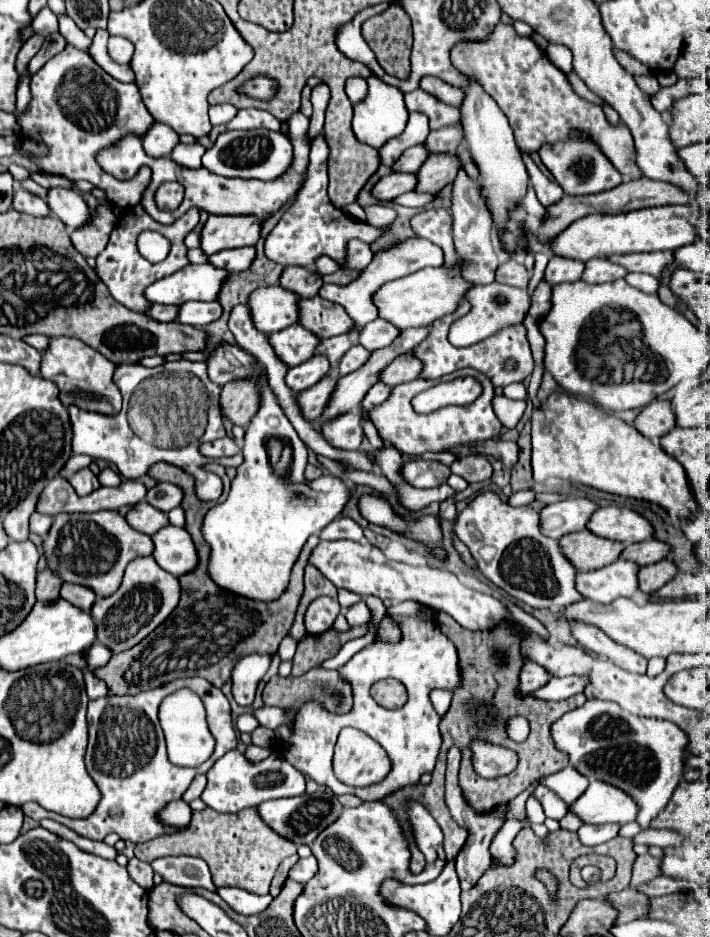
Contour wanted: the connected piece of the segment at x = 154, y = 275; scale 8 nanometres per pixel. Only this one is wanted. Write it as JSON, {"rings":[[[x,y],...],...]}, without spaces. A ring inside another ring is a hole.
{"rings":[[[131,206],[123,210],[123,216],[119,216],[117,226],[111,232],[111,240],[107,244],[107,248],[97,256],[97,274],[99,278],[105,282],[105,286],[109,288],[109,292],[113,294],[113,298],[117,302],[121,302],[123,306],[135,310],[135,312],[145,312],[151,308],[149,300],[145,300],[145,288],[177,270],[181,270],[183,266],[189,264],[187,260],[187,246],[185,246],[185,236],[199,224],[199,210],[191,208],[189,212],[185,212],[185,216],[181,216],[177,222],[169,224],[169,226],[161,226],[159,222],[155,222],[145,210],[143,206]],[[143,230],[155,230],[159,234],[163,234],[169,242],[171,242],[171,252],[169,256],[159,262],[159,264],[149,264],[137,250],[137,236]]]}

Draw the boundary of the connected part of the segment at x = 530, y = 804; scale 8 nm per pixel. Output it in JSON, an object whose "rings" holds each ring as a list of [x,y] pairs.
{"rings":[[[529,796],[529,800],[527,800],[527,816],[535,824],[543,824],[545,822],[545,812],[541,808],[541,802],[535,796]]]}

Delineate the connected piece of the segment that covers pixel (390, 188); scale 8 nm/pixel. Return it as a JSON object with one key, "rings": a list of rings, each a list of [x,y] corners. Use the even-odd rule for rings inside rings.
{"rings":[[[393,172],[385,178],[381,178],[375,188],[373,194],[379,200],[393,200],[405,192],[413,192],[417,186],[417,176],[415,174],[407,174],[407,172]]]}

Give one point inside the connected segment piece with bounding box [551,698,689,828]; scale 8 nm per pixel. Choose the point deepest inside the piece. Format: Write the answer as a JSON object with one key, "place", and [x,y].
{"place":[645,757]}

